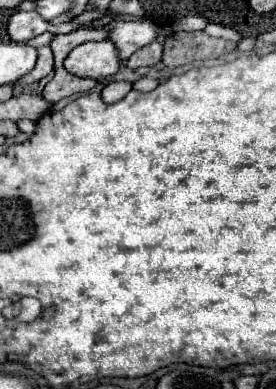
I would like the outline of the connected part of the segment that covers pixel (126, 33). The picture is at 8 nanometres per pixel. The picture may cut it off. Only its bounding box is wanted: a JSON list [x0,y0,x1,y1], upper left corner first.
[110,20,158,60]

